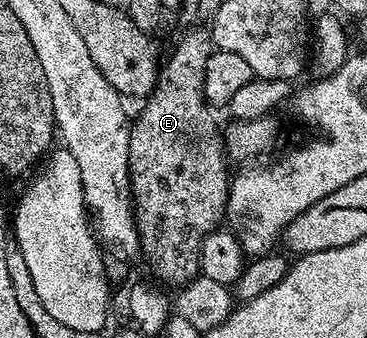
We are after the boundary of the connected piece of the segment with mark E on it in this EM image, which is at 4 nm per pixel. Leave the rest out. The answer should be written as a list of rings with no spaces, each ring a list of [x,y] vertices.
[[[203,26],[193,27],[177,43],[177,48],[169,55],[169,60],[162,62],[157,75],[157,84],[153,86],[153,91],[144,100],[145,108],[137,115],[137,120],[132,120],[129,127],[129,190],[133,200],[133,224],[137,226],[137,241],[140,254],[145,254],[145,259],[149,262],[149,267],[165,283],[177,283],[184,285],[191,279],[198,278],[201,270],[201,242],[206,235],[218,230],[225,219],[225,205],[229,196],[229,184],[231,182],[230,172],[225,172],[225,163],[227,164],[227,152],[223,142],[222,132],[217,132],[217,123],[213,120],[214,112],[210,110],[205,102],[205,93],[203,91],[203,77],[205,76],[205,66],[207,57],[215,50],[213,40],[210,38],[210,32]]]

